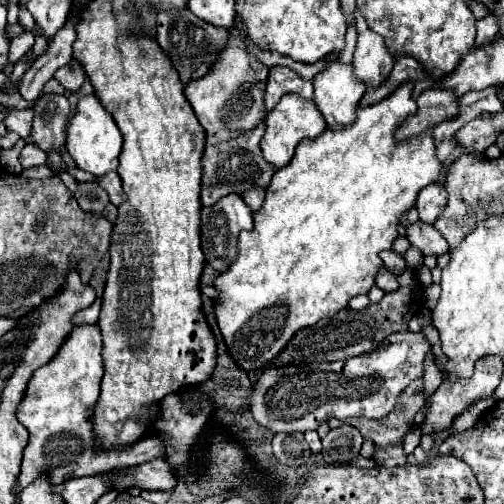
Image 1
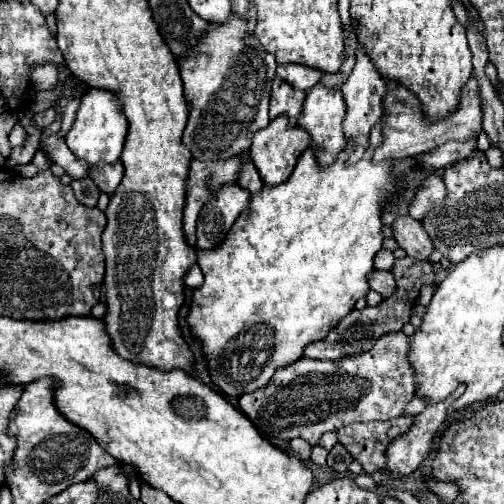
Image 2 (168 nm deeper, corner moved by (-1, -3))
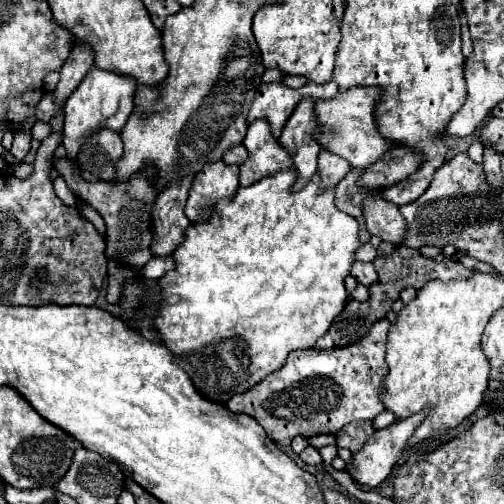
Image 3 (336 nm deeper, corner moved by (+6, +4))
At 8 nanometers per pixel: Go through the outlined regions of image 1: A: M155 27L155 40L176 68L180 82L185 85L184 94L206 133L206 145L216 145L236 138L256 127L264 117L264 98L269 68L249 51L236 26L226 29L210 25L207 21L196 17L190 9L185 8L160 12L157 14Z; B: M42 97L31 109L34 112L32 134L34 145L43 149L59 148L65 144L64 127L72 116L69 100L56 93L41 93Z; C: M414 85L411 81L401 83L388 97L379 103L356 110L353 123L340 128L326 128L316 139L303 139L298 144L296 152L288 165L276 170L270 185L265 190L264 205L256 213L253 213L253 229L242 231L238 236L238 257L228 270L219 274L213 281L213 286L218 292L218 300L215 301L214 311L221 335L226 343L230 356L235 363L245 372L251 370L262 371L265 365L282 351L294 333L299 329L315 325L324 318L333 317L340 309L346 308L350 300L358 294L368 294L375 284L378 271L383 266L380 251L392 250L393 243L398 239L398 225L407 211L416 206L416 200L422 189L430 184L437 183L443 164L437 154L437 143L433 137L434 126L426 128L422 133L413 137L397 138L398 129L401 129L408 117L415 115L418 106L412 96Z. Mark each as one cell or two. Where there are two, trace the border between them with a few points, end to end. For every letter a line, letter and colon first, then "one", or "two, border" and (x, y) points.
A: two, border (230, 29), (227, 45), (213, 62), (209, 71), (203, 76), (191, 80), (185, 86)
B: one
C: one

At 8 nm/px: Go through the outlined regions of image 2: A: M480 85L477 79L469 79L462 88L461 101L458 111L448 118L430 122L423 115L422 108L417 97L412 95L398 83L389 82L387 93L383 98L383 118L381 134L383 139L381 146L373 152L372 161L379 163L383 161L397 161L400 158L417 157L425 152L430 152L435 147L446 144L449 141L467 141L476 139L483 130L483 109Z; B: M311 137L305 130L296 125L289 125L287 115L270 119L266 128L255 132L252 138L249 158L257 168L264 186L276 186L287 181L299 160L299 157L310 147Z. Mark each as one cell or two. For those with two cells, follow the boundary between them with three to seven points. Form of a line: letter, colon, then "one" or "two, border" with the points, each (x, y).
A: one
B: one

